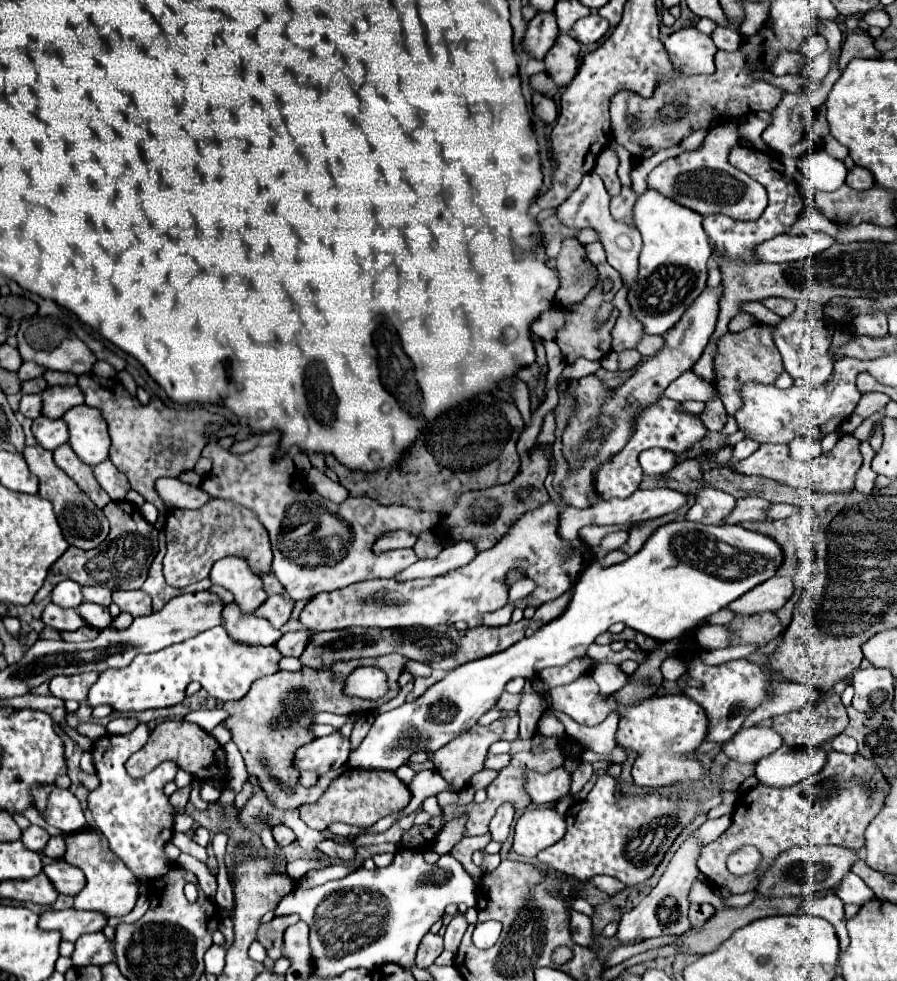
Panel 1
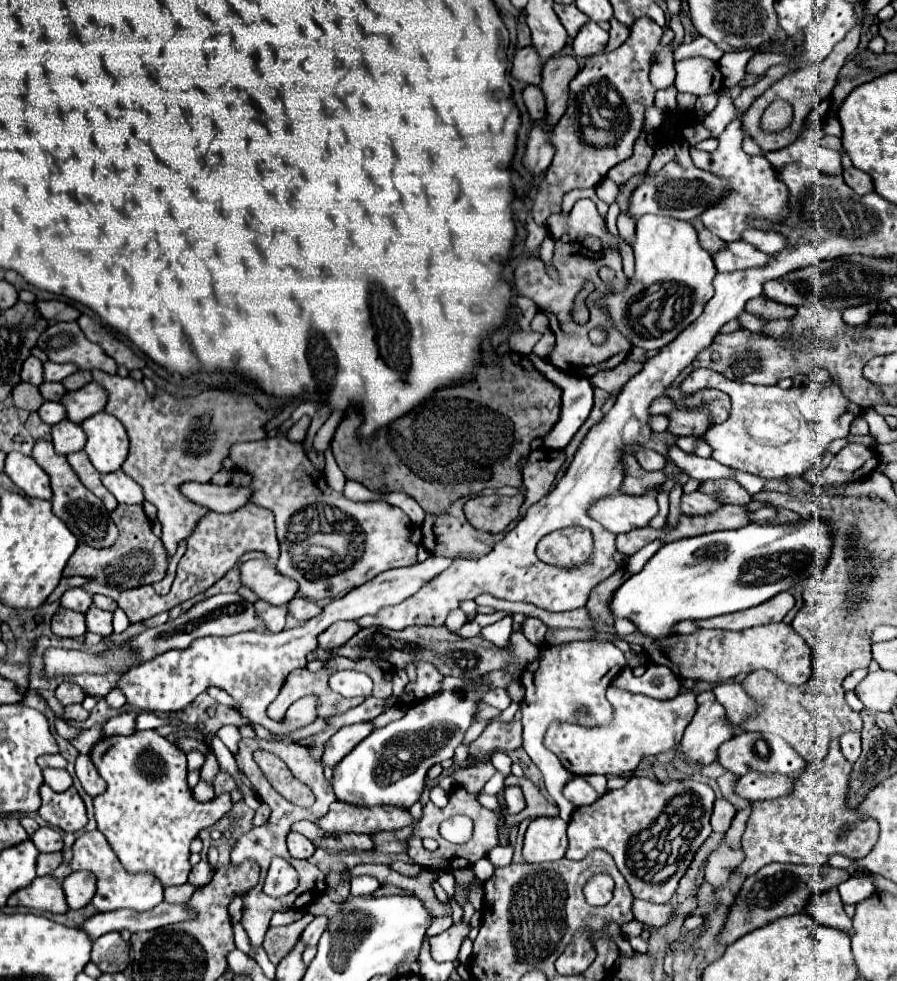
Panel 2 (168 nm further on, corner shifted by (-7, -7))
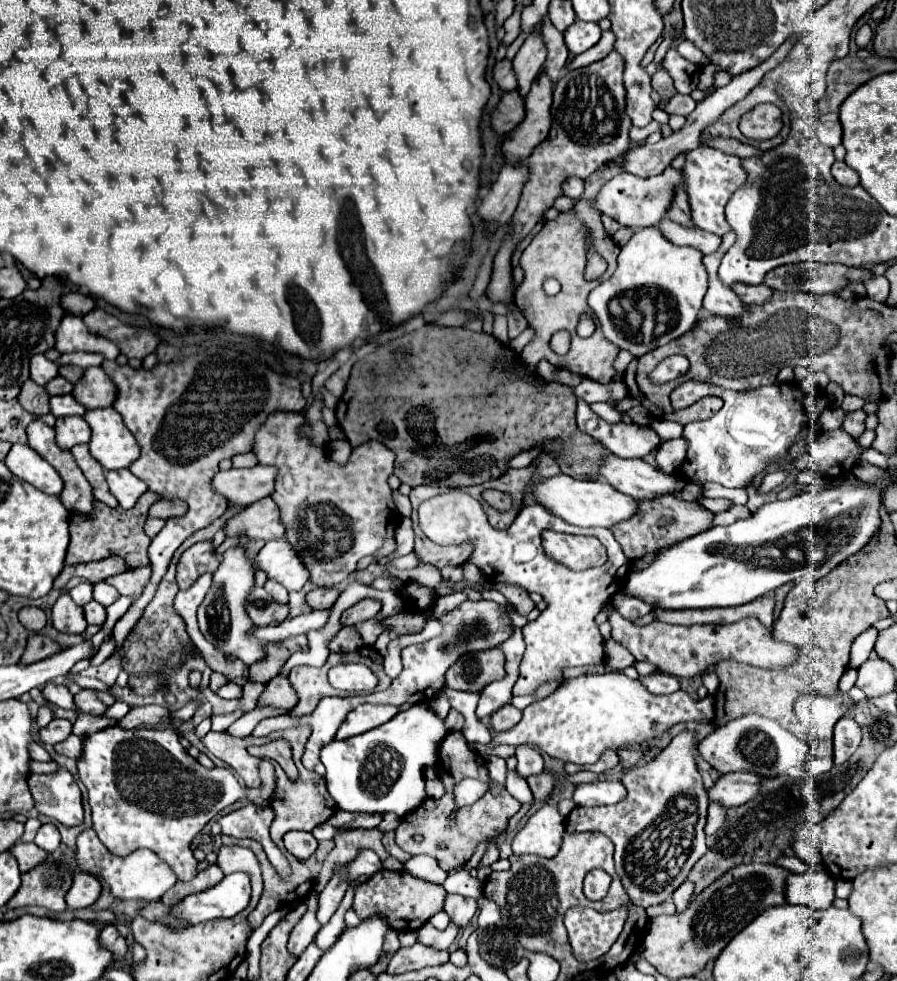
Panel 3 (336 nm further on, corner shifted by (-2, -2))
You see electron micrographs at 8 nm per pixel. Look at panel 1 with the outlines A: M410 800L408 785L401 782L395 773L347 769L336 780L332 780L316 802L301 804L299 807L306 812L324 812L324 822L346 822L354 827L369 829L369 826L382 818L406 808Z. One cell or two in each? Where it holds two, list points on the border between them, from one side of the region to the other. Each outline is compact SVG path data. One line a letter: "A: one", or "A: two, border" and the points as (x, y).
A: one

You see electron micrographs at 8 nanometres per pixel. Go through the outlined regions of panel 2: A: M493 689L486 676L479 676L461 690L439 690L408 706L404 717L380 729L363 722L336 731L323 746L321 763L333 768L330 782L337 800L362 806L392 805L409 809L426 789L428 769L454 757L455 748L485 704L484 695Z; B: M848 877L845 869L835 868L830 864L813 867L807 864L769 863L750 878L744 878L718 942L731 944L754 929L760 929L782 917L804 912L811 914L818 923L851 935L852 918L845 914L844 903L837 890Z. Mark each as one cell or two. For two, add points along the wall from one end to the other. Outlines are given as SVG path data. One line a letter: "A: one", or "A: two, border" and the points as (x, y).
A: two, border (374, 730), (365, 736), (334, 768)
B: two, border (836, 888), (832, 887), (817, 894), (806, 905), (806, 911)

